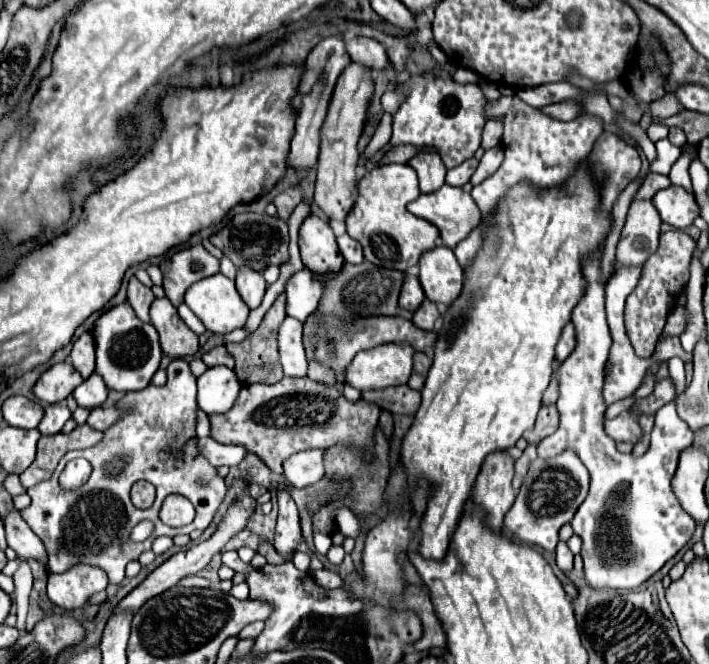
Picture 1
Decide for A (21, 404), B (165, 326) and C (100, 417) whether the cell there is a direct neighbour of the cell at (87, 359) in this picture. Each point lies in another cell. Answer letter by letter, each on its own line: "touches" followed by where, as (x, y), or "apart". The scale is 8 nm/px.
A: apart
B: apart
C: apart

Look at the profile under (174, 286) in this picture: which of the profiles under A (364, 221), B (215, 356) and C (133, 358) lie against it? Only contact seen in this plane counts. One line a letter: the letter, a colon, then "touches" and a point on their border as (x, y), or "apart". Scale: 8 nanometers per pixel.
A: apart
B: apart
C: apart

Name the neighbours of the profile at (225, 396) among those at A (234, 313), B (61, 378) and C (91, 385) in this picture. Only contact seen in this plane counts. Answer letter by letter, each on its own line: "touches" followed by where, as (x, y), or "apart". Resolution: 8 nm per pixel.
A: apart
B: apart
C: apart

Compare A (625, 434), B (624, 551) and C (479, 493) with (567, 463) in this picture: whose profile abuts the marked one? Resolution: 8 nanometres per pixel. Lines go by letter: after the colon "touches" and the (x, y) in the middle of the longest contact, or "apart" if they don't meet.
A: apart
B: touches (582, 464)
C: touches (508, 511)

